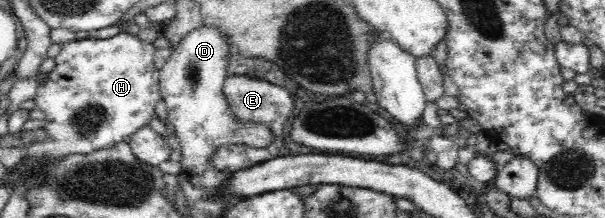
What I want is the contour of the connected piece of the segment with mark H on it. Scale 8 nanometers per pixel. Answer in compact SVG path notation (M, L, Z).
M123 28L117 35L106 39L93 39L86 35L62 45L61 53L55 58L55 68L48 73L46 81L37 85L33 105L45 114L46 132L44 141L31 143L24 151L26 160L44 158L59 160L71 154L89 154L101 148L111 148L123 142L139 128L147 126L155 115L156 106L161 98L160 70L153 63L156 48L151 43L127 33Z

